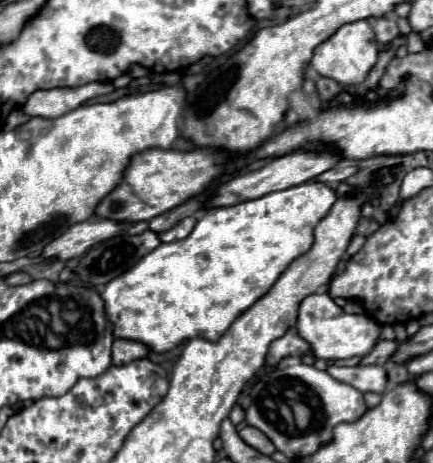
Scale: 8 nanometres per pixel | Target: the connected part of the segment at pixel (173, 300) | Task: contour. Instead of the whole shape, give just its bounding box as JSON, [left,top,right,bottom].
[100,182,336,354]

